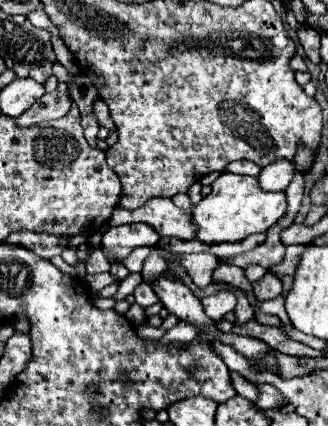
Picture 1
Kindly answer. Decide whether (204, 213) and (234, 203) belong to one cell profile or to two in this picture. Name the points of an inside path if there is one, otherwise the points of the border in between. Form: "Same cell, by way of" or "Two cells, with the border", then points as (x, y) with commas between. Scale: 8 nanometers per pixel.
Same cell, by way of (218, 204)

